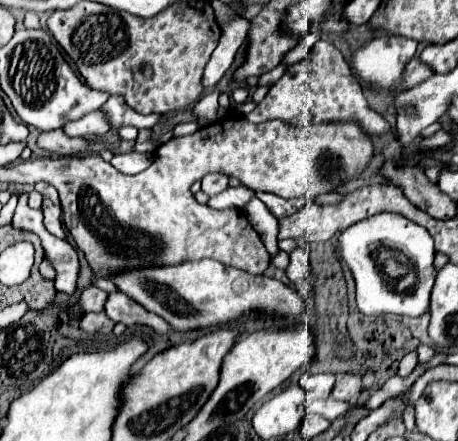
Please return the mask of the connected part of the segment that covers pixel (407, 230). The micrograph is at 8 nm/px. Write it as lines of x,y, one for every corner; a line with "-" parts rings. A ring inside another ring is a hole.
379,213
377,217
369,217
369,221
359,221
357,225
351,225
345,229
339,237
339,249
343,261
349,265
355,281
357,281
357,309
363,315
405,315
405,317
421,317
429,313
429,297
435,281
435,267
433,267
433,239
429,237
429,231
421,225
415,225
413,221
405,221
405,217
397,217
395,213
-
379,249
397,249
403,255
409,257
409,261
417,267
417,283
409,293
397,293
391,289
383,275
377,271
377,253

